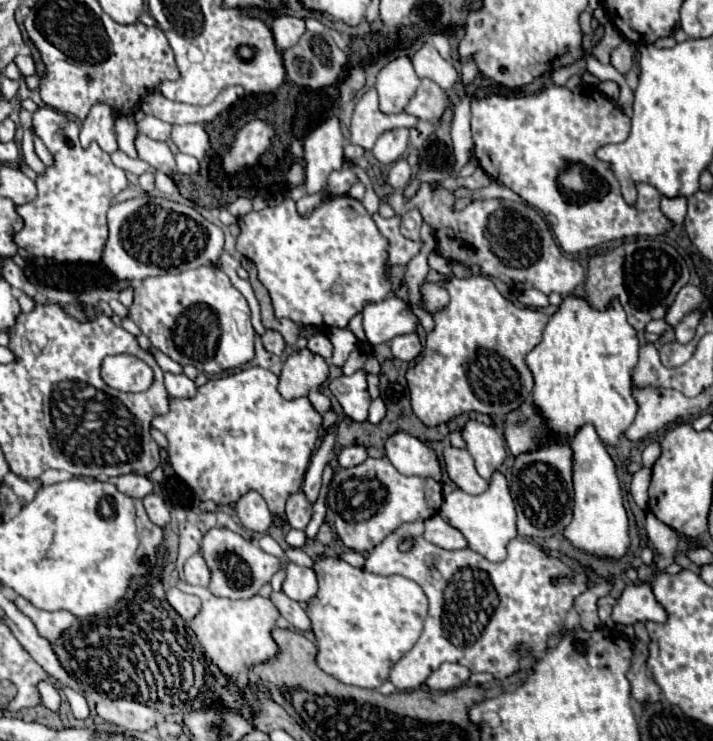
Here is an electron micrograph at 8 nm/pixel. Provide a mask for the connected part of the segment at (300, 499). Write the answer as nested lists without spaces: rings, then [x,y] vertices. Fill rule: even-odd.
[[[300,490],[296,494],[290,494],[286,500],[286,518],[292,528],[304,530],[312,518],[312,504],[306,498],[306,494]]]

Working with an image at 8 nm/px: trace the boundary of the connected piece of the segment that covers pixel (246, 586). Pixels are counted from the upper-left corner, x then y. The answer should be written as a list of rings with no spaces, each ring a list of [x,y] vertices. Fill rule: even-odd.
[[[210,530],[200,544],[200,552],[208,562],[208,568],[212,572],[210,580],[210,592],[214,596],[224,596],[232,600],[246,600],[258,594],[258,590],[264,584],[270,584],[272,576],[280,570],[280,560],[268,552],[264,552],[260,546],[244,540],[240,534],[230,530]]]

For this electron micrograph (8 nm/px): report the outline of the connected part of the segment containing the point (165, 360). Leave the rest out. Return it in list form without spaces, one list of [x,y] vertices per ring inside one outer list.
[[[152,350],[152,354],[154,354],[154,358],[156,358],[156,362],[158,362],[158,366],[164,370],[164,372],[172,372],[172,374],[182,374],[182,366],[178,364],[178,362],[174,362],[174,360],[170,360],[166,354],[162,354],[162,352],[158,352],[158,350]]]

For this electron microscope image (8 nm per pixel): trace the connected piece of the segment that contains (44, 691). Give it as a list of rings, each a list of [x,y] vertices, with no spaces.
[[[48,680],[38,683],[38,691],[45,706],[53,712],[59,712],[61,698],[58,690]]]

